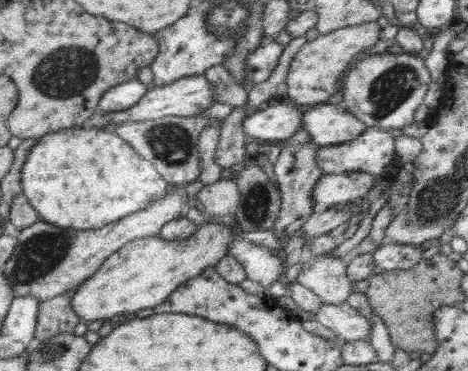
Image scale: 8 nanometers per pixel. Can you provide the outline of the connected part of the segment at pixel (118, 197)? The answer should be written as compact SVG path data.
M75 127L49 132L33 144L21 167L21 189L42 222L47 221L61 229L85 231L100 229L107 223L119 221L125 215L146 209L155 200L167 196L169 183L161 177L151 162L141 157L114 131Z

